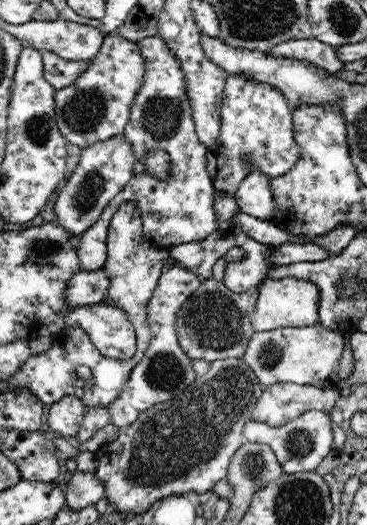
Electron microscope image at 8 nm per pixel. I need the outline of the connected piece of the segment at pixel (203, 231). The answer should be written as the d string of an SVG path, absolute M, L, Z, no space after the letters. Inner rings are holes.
M159 36L141 38L137 47L145 61L143 84L131 104L130 119L122 132L136 156L133 179L104 208L101 217L77 241L79 270L91 272L104 268L107 260L108 227L123 202L133 202L141 210L144 236L148 242L169 251L186 242L207 238L218 228L211 177L207 173L208 148L198 139L191 105L187 97L187 79L179 59ZM163 149L171 156L171 178L160 180L146 170L144 160L152 151Z

